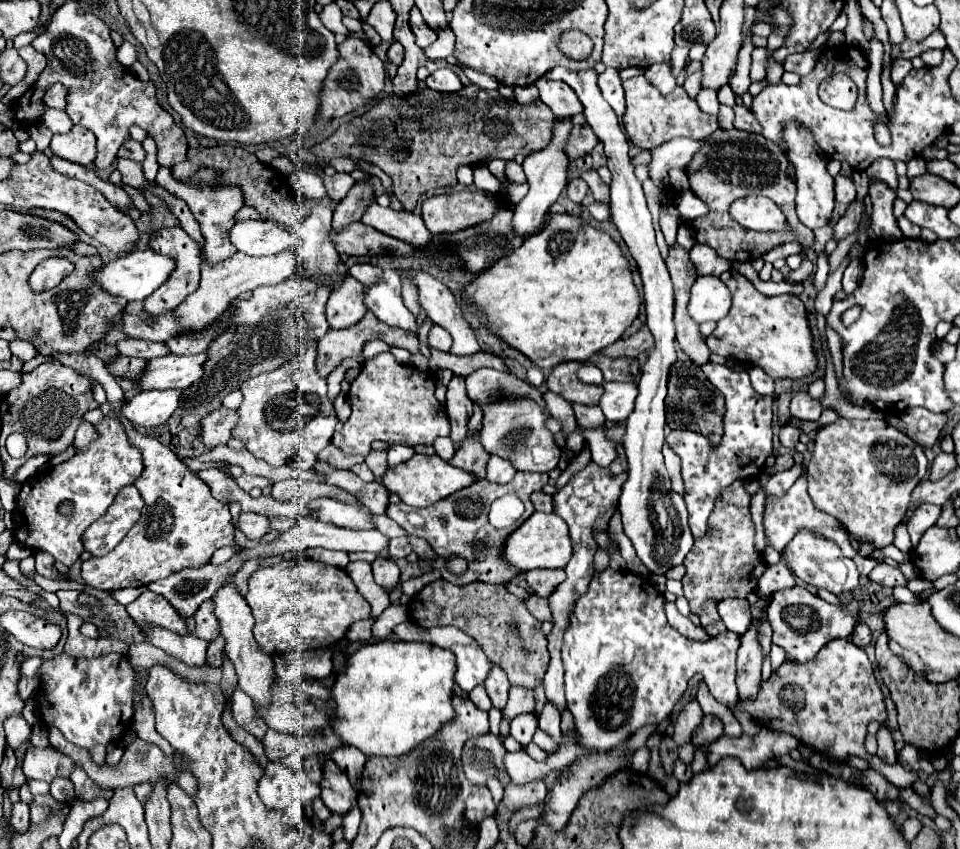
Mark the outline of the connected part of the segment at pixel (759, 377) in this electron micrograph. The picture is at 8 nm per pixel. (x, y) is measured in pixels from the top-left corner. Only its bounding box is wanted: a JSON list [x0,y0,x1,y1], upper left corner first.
[746,366,774,396]

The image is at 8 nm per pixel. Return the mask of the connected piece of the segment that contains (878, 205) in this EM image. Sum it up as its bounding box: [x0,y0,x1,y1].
[868,180,904,242]

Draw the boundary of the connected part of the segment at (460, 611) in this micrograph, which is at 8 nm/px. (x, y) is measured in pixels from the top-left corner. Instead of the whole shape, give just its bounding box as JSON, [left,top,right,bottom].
[408,580,550,690]

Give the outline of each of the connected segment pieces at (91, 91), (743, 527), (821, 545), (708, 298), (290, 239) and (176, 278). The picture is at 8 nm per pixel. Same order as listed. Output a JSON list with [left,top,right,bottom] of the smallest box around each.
[[14,2,188,168],[682,481,764,614],[782,530,858,594],[690,276,732,324],[230,220,300,256],[142,226,200,318]]

